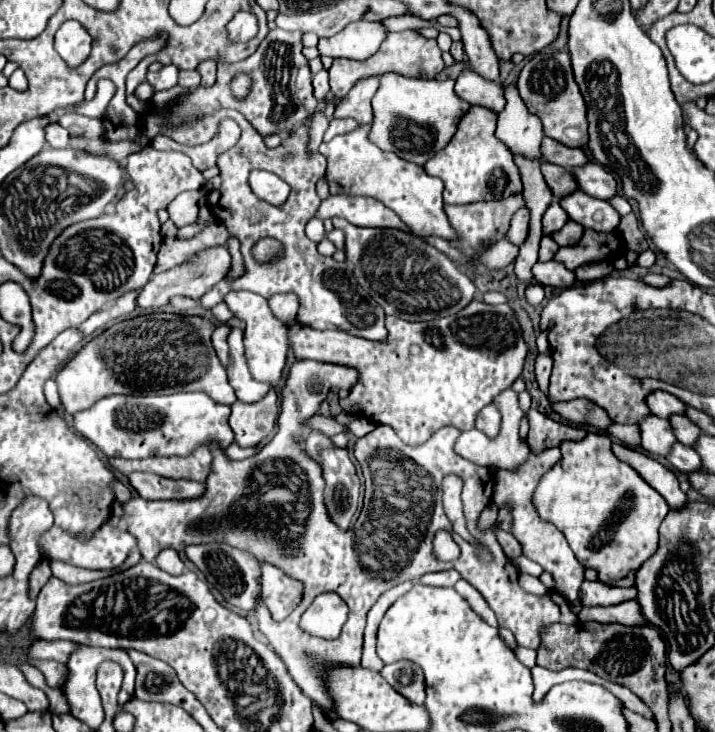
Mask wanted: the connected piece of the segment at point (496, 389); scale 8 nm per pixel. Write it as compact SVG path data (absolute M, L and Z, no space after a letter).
M473 300L455 316L435 318L431 322L407 322L397 316L387 316L385 322L389 330L387 342L363 340L342 330L313 330L307 326L299 326L297 322L287 328L287 338L297 360L337 362L357 368L361 372L359 384L349 392L347 398L341 400L341 408L353 410L357 416L363 416L369 422L391 426L407 444L421 444L443 426L471 430L479 410L521 376L527 356L527 344L521 336L519 322L509 304L489 306L485 302Z

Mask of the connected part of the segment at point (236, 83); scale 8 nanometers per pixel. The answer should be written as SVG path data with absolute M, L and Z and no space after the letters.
M235 74L235 78L231 80L231 94L239 100L243 100L249 92L251 92L251 76L249 74Z

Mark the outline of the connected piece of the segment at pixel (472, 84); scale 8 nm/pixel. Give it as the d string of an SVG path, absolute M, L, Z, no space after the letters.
M469 66L463 68L459 78L455 80L455 92L459 98L467 100L473 106L483 106L499 114L505 106L503 96L503 84L501 82L489 82L475 74Z

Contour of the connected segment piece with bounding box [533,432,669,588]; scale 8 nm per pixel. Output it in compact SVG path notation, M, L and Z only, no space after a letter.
M589 432L579 442L561 442L561 460L547 470L533 494L533 506L539 518L557 526L567 538L575 558L599 574L599 580L611 586L635 586L637 568L655 552L657 530L661 520L667 516L669 506L663 496L657 494L629 464L615 458L611 452L611 438L601 432Z

